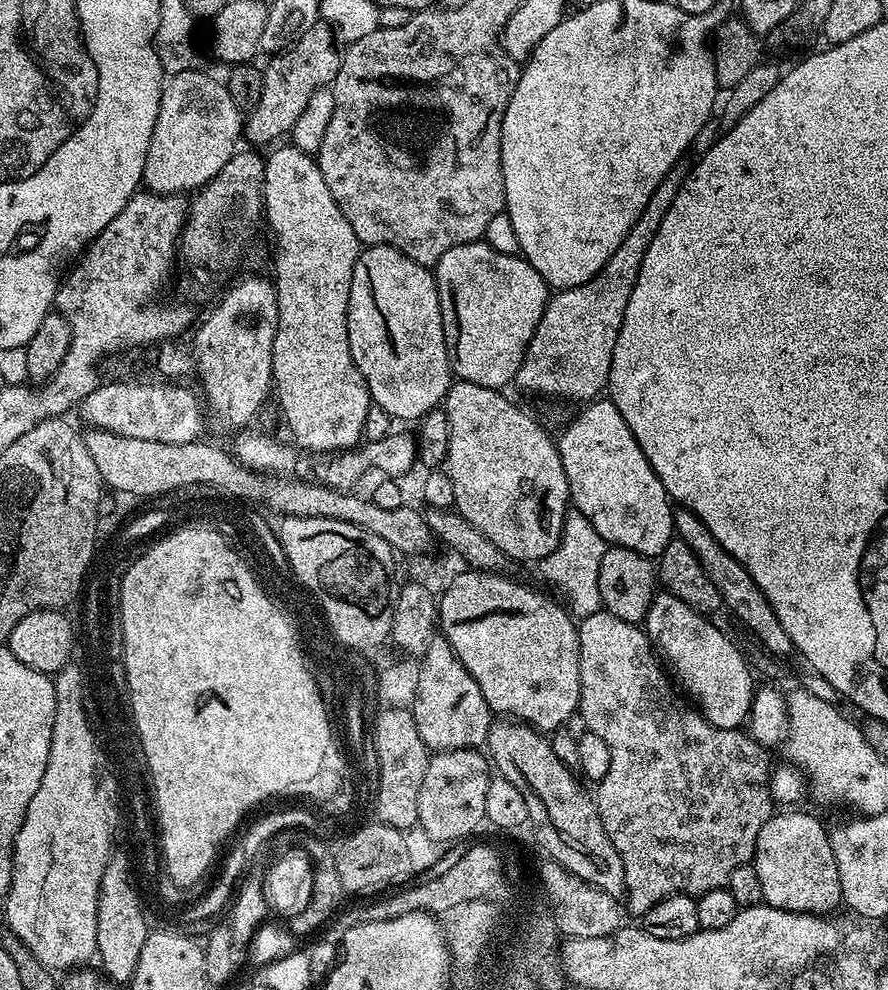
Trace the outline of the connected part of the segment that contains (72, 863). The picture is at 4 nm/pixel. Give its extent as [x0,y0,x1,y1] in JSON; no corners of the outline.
[2,668,114,970]

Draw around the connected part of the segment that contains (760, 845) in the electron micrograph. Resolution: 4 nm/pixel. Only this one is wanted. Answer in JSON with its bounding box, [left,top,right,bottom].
[754,810,841,914]

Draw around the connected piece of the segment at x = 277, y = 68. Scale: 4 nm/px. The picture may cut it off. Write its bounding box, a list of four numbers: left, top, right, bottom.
[242,22,342,146]

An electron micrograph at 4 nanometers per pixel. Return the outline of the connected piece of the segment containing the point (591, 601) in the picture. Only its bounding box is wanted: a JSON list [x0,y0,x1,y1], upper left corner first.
[539,510,609,618]

